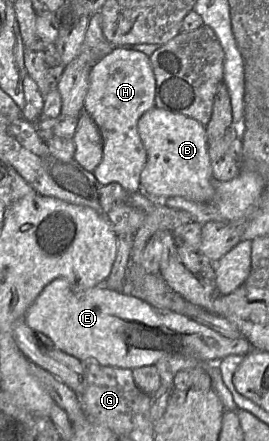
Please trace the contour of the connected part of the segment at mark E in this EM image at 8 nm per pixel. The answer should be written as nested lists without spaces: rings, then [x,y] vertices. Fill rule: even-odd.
[[[63,278],[45,286],[22,321],[47,336],[54,348],[80,361],[94,360],[104,366],[131,370],[174,357],[215,364],[229,355],[244,357],[252,348],[245,338],[227,338],[189,317],[156,308],[106,286],[74,291]]]

